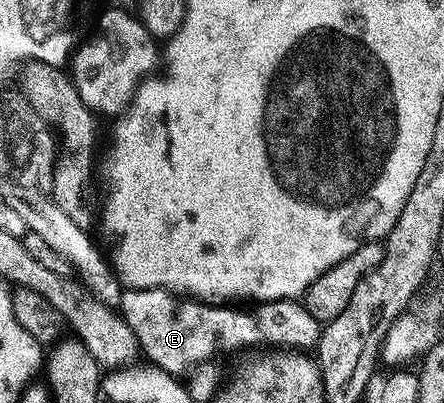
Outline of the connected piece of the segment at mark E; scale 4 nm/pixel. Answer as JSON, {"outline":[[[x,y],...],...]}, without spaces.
{"outline":[[[144,287],[142,289],[131,289],[126,288],[121,291],[120,299],[120,313],[122,318],[132,328],[134,335],[138,340],[138,344],[143,355],[146,354],[151,358],[149,360],[155,367],[159,370],[168,374],[173,374],[175,376],[186,376],[196,369],[200,364],[209,362],[211,360],[217,359],[219,356],[217,354],[230,354],[233,350],[246,350],[249,346],[278,346],[274,348],[285,348],[290,352],[306,352],[306,350],[311,346],[311,348],[317,347],[319,335],[320,335],[320,323],[309,314],[305,308],[305,305],[298,300],[283,300],[280,302],[258,302],[254,304],[251,310],[234,310],[233,305],[230,304],[211,304],[209,302],[200,302],[196,298],[189,296],[183,296],[181,294],[175,294],[172,290],[157,290],[156,288]]]}

